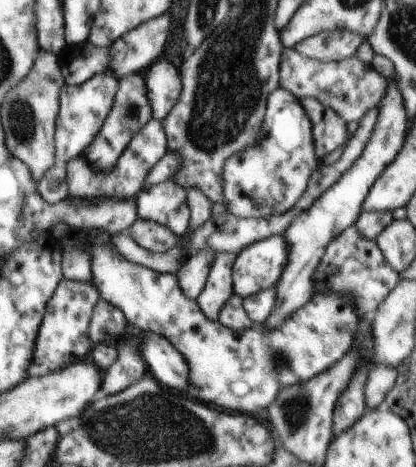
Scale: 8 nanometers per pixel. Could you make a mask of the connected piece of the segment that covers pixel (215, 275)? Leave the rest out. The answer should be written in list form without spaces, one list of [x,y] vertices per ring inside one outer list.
[[[219,253],[215,255],[205,288],[196,298],[203,314],[209,320],[218,321],[222,306],[233,296],[232,266],[236,255]]]

